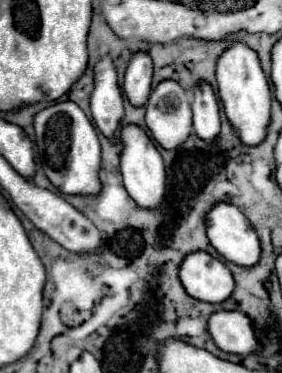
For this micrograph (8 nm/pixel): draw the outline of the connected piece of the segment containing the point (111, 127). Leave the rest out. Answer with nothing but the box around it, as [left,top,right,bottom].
[91,56,123,140]

